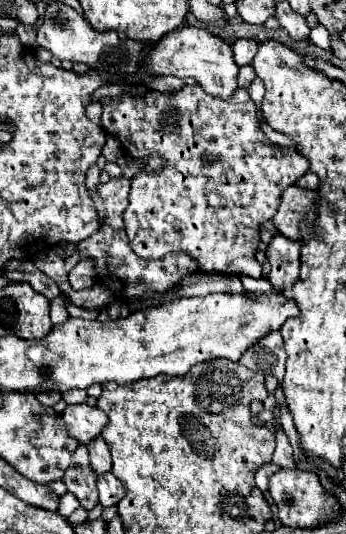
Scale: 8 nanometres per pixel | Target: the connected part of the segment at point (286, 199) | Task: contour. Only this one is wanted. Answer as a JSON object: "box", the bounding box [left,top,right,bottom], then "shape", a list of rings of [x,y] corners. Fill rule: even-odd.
{"box":[272,186,316,240],"shape":[[[288,186],[280,196],[280,206],[276,214],[272,216],[272,222],[278,228],[278,232],[284,234],[288,240],[302,240],[298,224],[306,214],[310,214],[312,220],[312,216],[316,214],[314,200],[316,192],[300,190],[298,186]]]}

